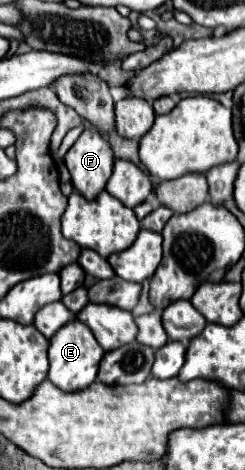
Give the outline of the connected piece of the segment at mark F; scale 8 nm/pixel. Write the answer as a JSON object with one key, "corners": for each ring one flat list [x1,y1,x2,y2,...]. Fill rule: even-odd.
{"corners":[[84,129,64,155,64,163,70,171,74,189,86,199,94,199,112,175,114,151,96,129]]}

